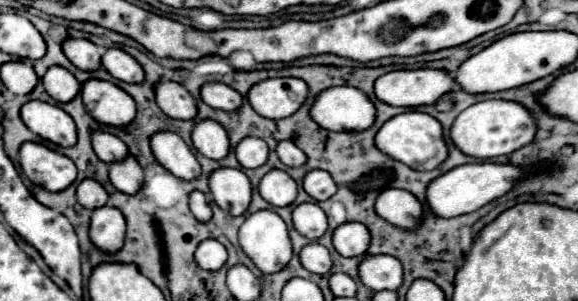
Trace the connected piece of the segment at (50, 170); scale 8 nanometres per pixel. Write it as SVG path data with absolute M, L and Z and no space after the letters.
M25 142L21 146L19 164L33 184L49 192L61 192L77 178L77 168L71 158L37 142Z

